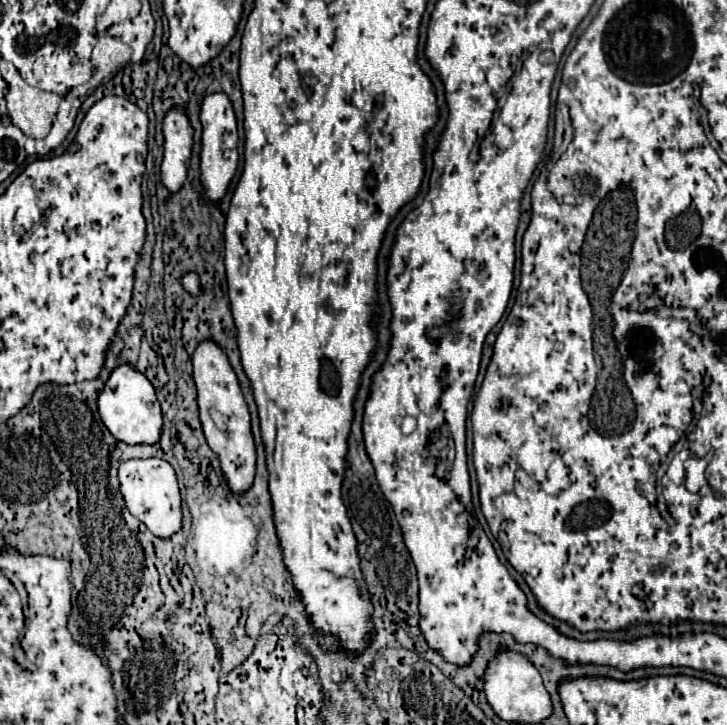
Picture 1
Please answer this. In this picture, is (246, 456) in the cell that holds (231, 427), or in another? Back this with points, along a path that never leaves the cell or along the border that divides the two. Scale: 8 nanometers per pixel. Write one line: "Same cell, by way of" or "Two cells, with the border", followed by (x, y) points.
Same cell, by way of (237, 439)

